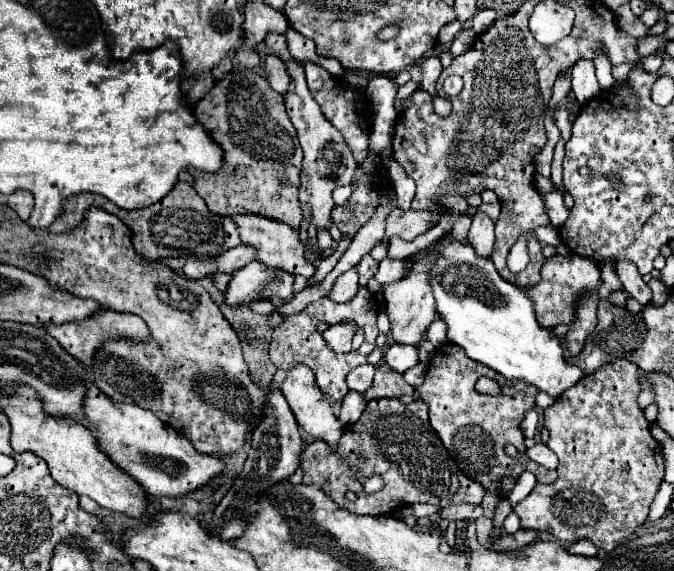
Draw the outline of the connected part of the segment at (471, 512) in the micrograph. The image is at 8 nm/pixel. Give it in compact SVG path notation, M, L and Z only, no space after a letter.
M458 504L458 506L448 506L442 512L442 518L446 520L472 520L472 518L480 518L484 514L484 508L480 504Z

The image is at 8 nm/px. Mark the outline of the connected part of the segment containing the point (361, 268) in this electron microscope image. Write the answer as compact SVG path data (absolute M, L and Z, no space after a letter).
M366 254L366 256L362 256L362 260L358 262L356 270L358 270L358 276L360 276L360 284L366 286L368 280L378 272L378 262L376 262L370 254Z

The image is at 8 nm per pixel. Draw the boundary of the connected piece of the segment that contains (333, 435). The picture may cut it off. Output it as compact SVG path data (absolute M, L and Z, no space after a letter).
M294 364L290 370L288 370L288 376L286 380L280 384L280 392L284 394L284 398L288 400L300 428L304 428L310 436L318 438L318 440L324 440L326 444L330 444L332 448L336 448L340 436L342 436L342 430L344 426L338 422L338 418L334 416L330 404L326 402L326 396L322 396L322 390L318 388L316 380L314 380L314 372L310 368L306 368L304 364Z

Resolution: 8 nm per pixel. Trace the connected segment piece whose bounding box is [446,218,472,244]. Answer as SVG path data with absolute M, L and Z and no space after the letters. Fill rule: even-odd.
M456 220L456 224L452 226L452 230L446 234L446 236L450 236L452 240L458 240L460 244L466 244L468 242L468 230L470 230L470 224L472 224L472 220Z

